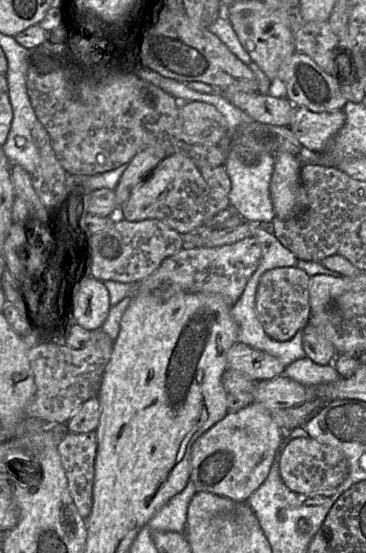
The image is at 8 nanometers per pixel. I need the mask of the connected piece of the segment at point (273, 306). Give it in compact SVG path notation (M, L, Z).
M296 266L276 267L261 275L255 296L255 307L264 331L271 338L277 341L289 340L309 323L310 279L304 270Z

